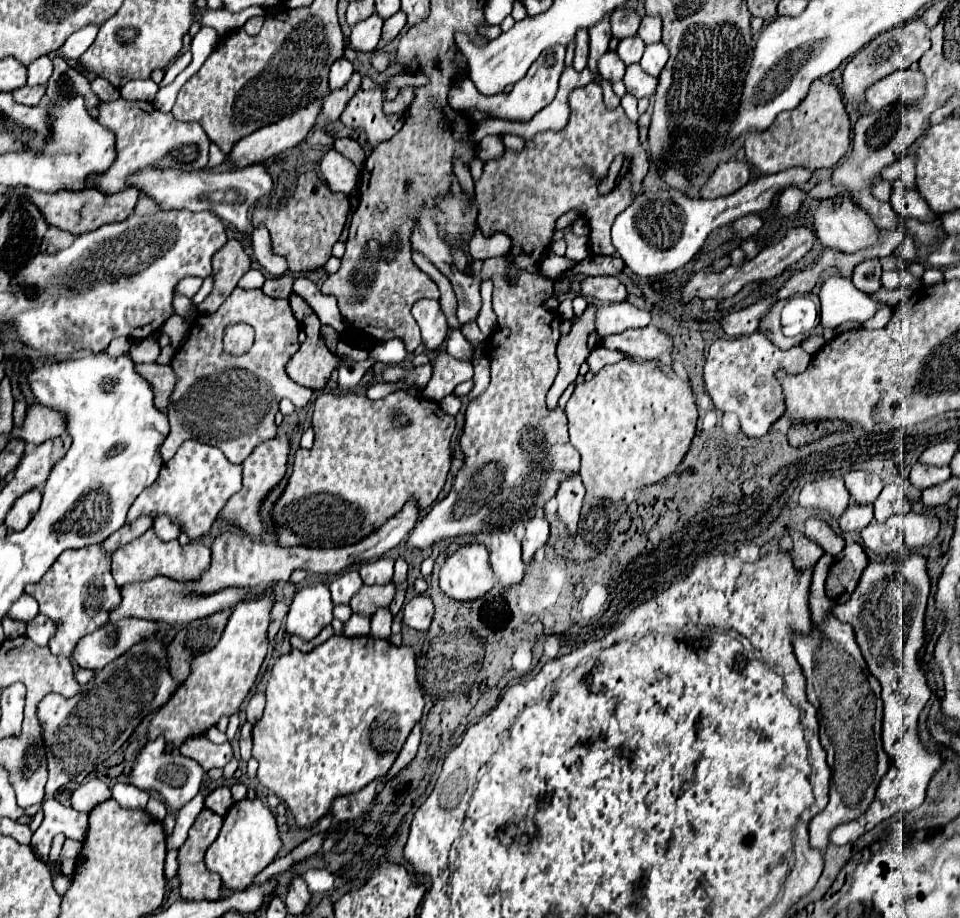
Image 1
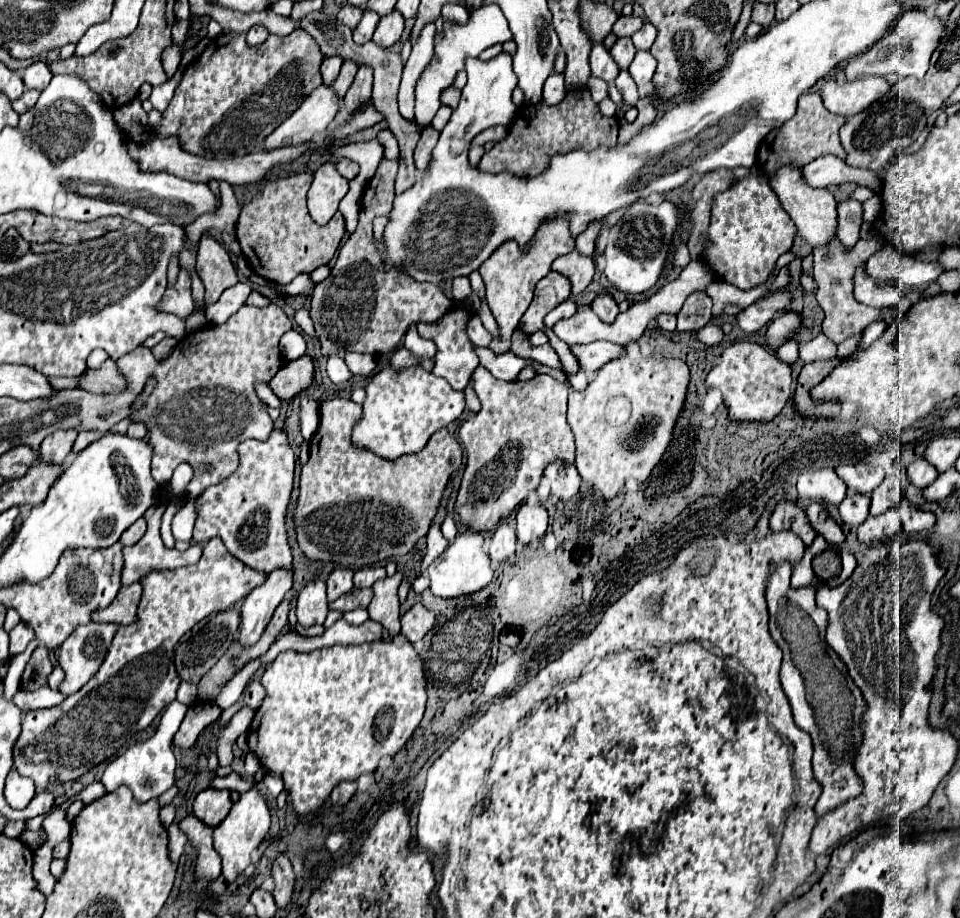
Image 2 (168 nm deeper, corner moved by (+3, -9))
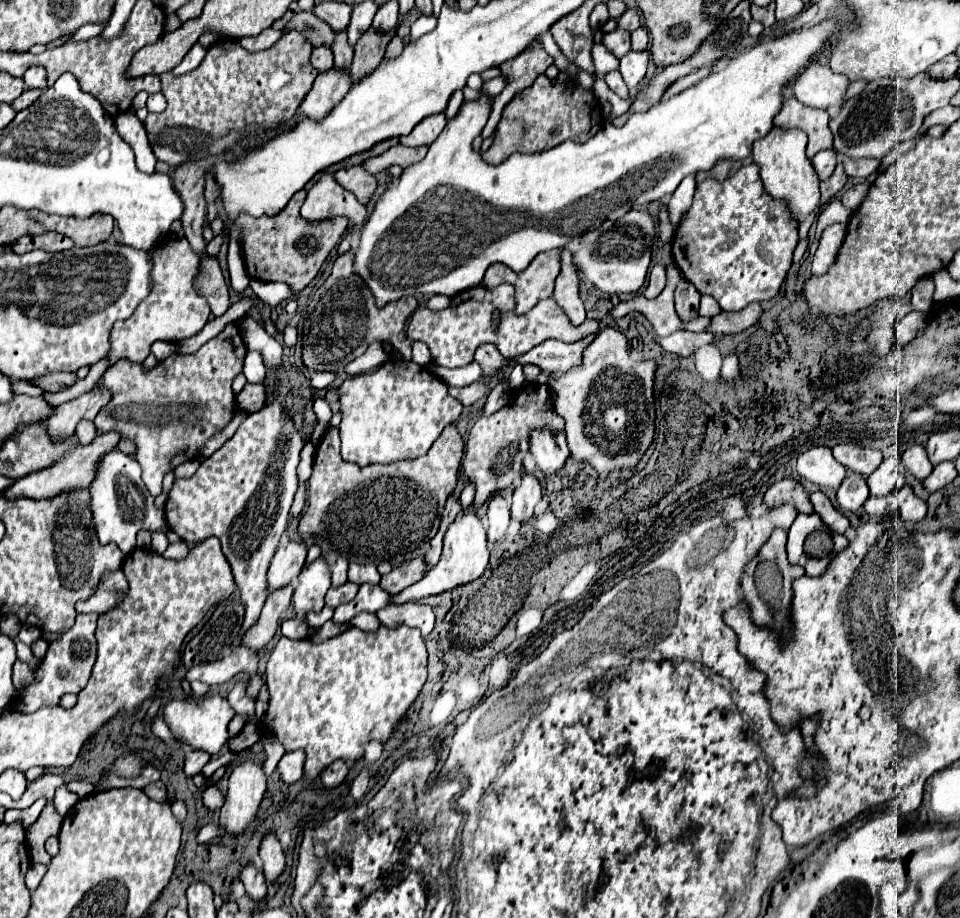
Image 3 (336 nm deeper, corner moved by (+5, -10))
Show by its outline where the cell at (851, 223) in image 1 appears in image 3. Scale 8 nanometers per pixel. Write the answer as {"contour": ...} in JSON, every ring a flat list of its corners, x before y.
{"contour":[[774,126,768,136,756,140,752,144,752,160,760,166,760,178,764,182,764,188,770,196,786,200,792,214,798,222,802,222,810,212,816,210,820,200,820,180,816,176,816,170,806,156,806,136,798,128,782,130]]}

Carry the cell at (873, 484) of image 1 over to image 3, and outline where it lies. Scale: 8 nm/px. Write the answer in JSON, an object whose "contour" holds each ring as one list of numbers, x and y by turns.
{"contour":[[836,444,832,452,842,466,846,466,848,470,860,472,866,478,880,466,880,460,882,460,880,450,866,448,860,444]]}

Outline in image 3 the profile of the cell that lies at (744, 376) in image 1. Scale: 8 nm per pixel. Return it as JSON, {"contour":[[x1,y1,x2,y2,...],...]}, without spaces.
{"contour":[[734,352,728,354,728,356,724,356,724,362,722,362,722,378,724,380,738,380,740,378,738,356]]}

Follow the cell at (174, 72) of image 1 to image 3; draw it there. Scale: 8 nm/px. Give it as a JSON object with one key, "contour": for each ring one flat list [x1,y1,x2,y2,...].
{"contour":[[160,92,158,94,150,94,146,108,148,108,148,112,164,112,164,108,166,108,164,96]]}

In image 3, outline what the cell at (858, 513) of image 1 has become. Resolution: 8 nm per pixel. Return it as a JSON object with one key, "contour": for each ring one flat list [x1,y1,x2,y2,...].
{"contour":[[848,472,844,482,838,488,840,508,848,510,848,512,856,512,868,500,868,496,870,496,870,492,868,492,866,478,856,472]]}

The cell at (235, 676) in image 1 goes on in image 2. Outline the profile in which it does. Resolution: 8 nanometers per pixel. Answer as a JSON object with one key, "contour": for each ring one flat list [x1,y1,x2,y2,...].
{"contour":[[284,569,272,571,268,579,244,599,240,611,242,623,234,641,240,643,242,647,254,645,262,637,276,607,282,603,290,587,292,587,292,571,284,571]]}

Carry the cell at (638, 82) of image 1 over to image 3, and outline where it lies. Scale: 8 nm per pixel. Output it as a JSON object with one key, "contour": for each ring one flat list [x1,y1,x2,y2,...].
{"contour":[[618,70,606,74,604,80,606,80,606,84,608,84,608,88,610,88,612,92,616,92,620,98,628,98,628,86,624,84,624,80,622,80,622,76,620,76]]}

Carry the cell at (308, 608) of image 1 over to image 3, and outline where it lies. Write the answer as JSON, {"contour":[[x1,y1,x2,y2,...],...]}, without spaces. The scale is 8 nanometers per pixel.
{"contour":[[318,556,314,562,302,568,298,576,298,584,292,596,292,606,298,616,306,612,320,612,324,608,324,596,330,588,330,566]]}

